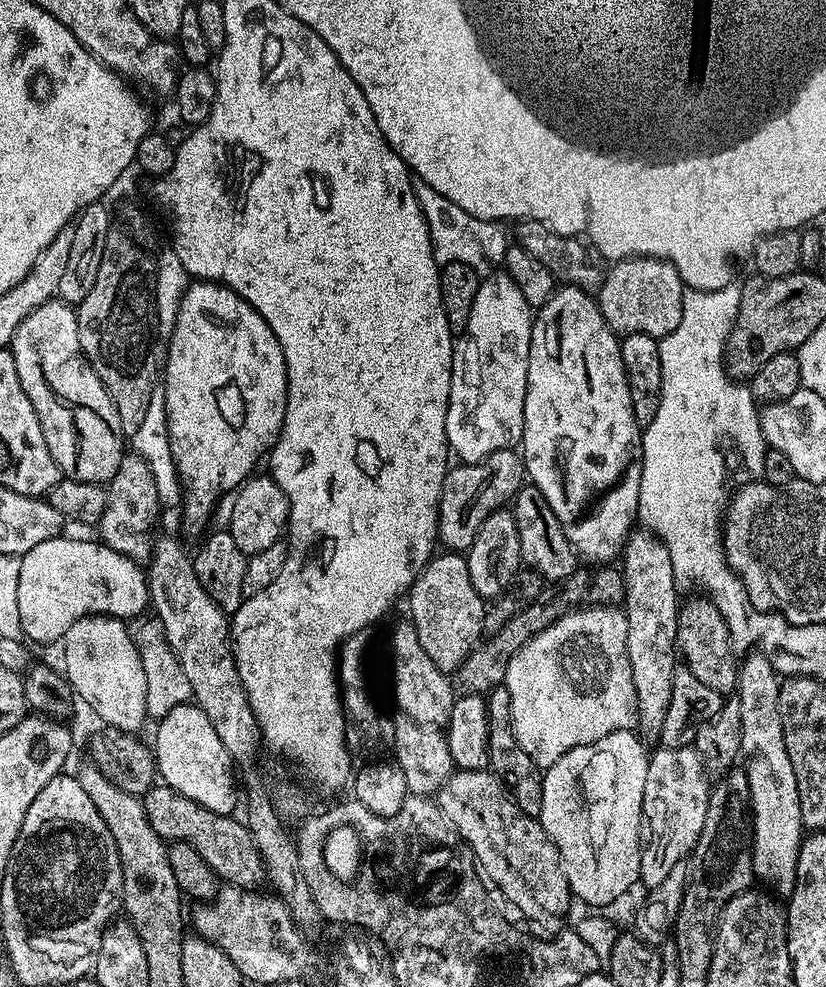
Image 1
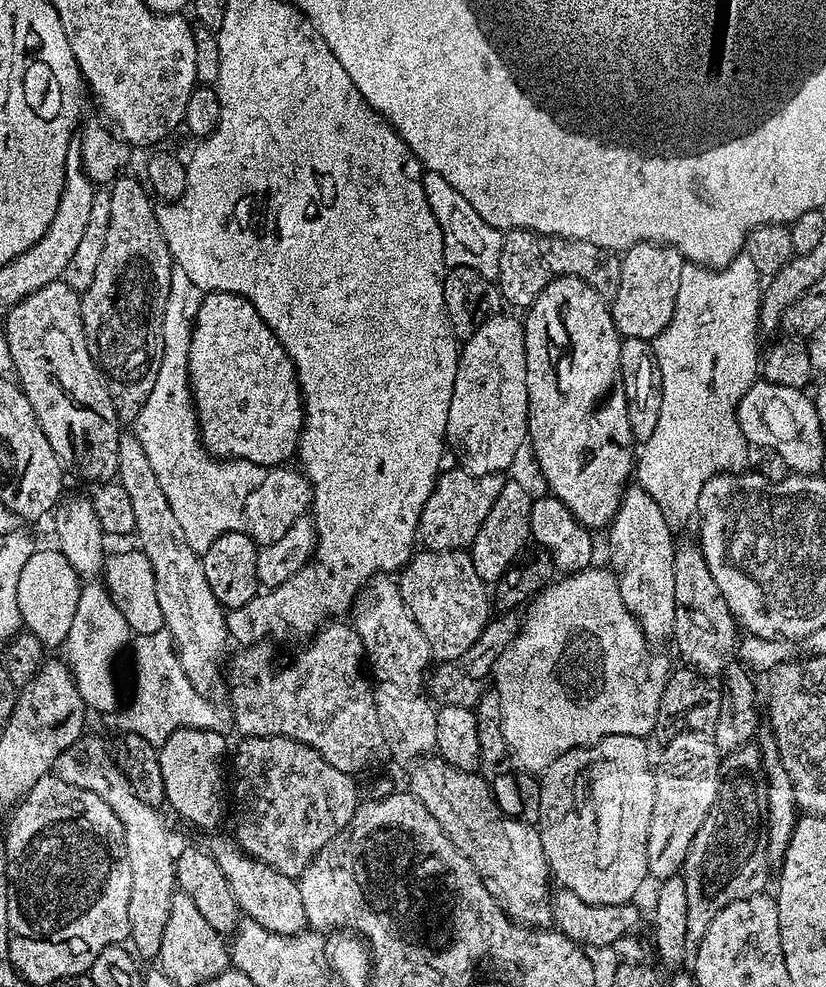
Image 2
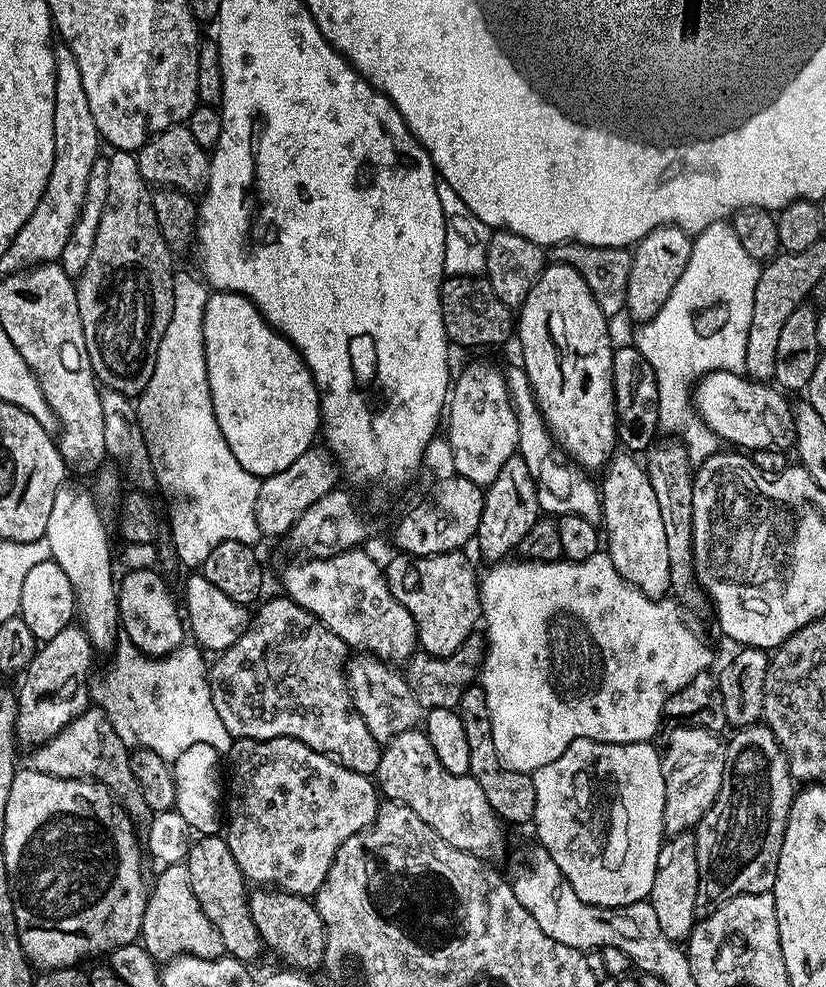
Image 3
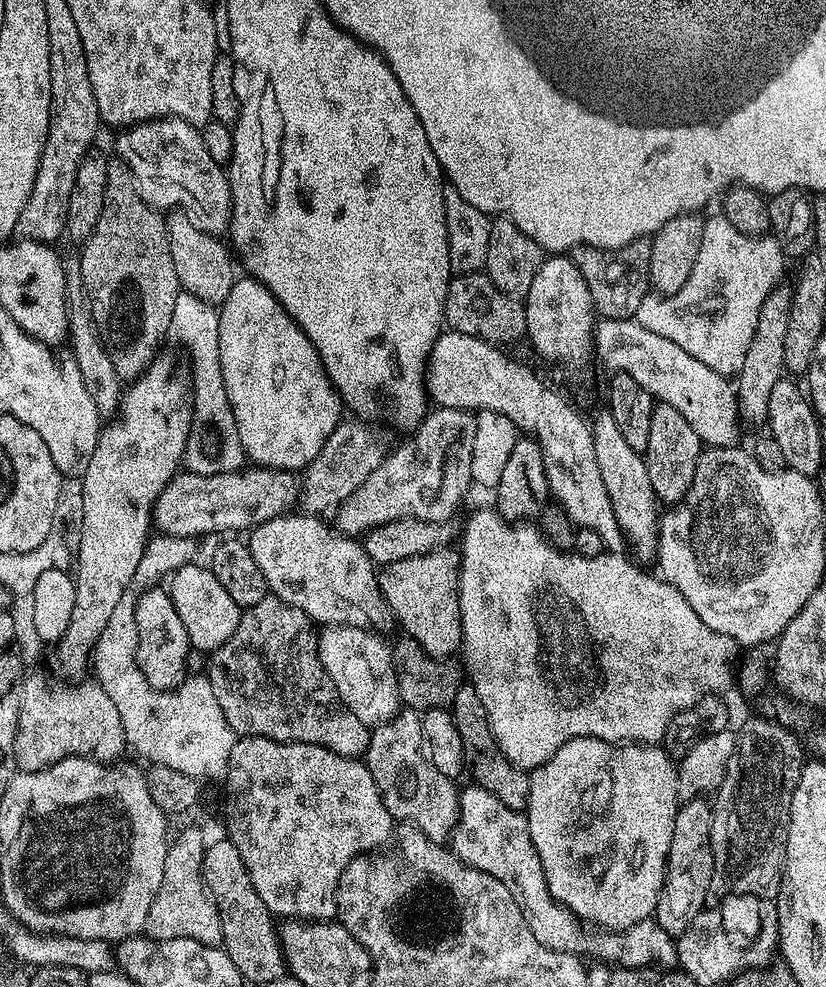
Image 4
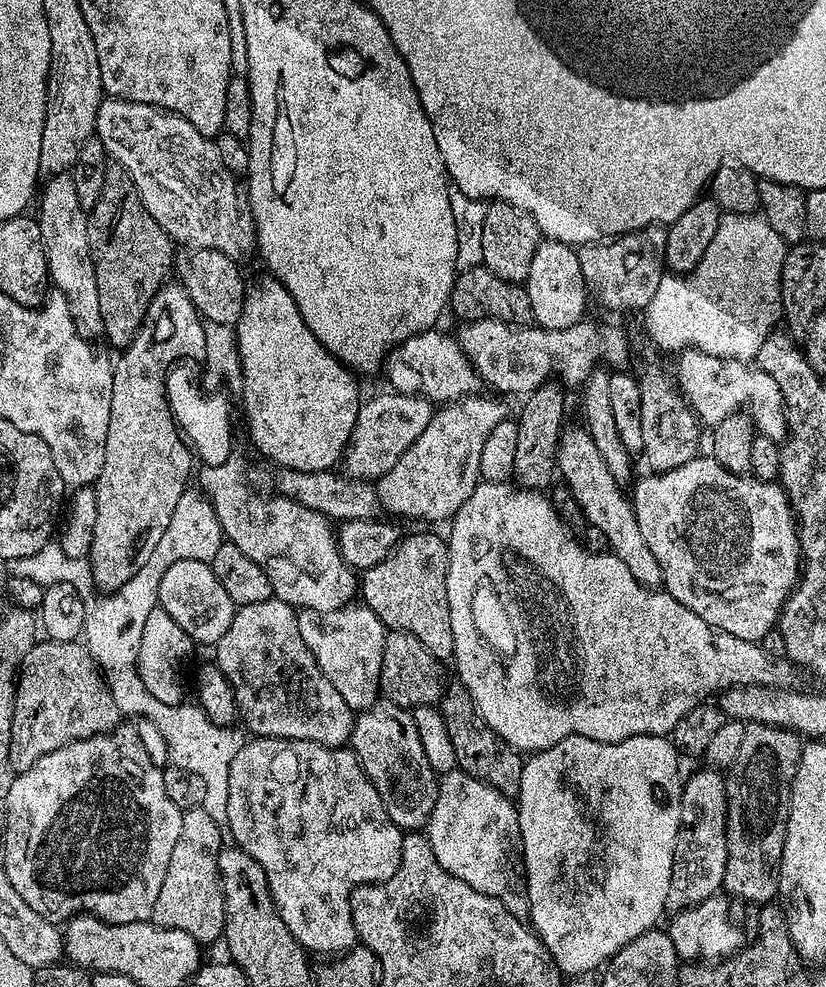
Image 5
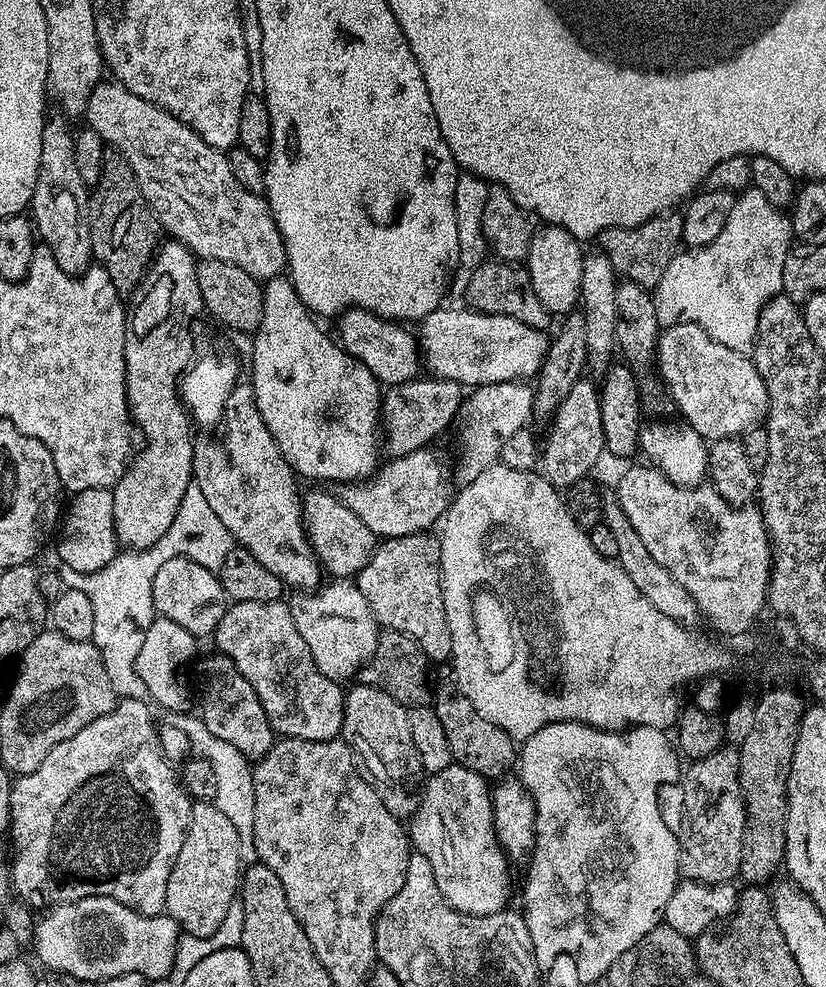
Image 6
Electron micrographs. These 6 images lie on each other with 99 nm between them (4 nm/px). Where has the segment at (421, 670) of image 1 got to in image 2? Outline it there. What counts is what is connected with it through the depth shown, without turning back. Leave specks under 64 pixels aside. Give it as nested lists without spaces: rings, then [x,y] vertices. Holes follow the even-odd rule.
[[[381,574],[371,581],[361,591],[350,623],[358,638],[362,638],[367,667],[373,677],[377,676],[377,681],[413,690],[425,683],[426,673],[434,660],[430,642],[426,642],[426,634],[422,634],[422,626],[414,622],[414,614],[410,614],[395,579]]]

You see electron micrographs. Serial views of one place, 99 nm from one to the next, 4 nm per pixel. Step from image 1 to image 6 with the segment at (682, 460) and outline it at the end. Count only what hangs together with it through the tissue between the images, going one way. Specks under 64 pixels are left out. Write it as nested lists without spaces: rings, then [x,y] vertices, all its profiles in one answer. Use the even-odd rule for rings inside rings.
[[[751,186],[736,196],[722,234],[701,248],[677,251],[653,295],[661,326],[696,324],[712,340],[747,353],[756,343],[758,318],[768,300],[783,293],[782,266],[794,243],[792,221]]]

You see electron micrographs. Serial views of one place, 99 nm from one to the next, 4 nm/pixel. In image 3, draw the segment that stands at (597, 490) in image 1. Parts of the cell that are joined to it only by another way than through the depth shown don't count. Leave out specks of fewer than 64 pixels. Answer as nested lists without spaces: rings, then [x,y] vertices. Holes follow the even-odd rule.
[[[549,263],[518,309],[518,340],[524,351],[522,367],[536,395],[552,439],[569,461],[585,470],[603,469],[618,448],[616,438],[616,395],[612,385],[612,354],[614,343],[608,333],[609,317],[598,310],[590,286],[565,264]]]

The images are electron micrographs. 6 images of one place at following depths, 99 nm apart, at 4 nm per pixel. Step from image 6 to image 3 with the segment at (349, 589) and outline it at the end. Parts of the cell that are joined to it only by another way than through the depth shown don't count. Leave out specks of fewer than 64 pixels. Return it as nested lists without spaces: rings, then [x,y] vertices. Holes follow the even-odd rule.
[[[371,654],[353,655],[346,665],[348,689],[354,706],[358,714],[362,714],[362,722],[366,722],[366,730],[381,742],[390,741],[398,734],[417,727],[422,720],[420,703],[414,698],[407,679],[396,672],[399,671],[393,665]]]

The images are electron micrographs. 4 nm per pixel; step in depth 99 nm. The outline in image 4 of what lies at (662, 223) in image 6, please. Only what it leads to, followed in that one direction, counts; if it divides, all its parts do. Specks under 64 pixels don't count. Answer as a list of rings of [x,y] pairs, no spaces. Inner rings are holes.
[[[641,238],[621,248],[595,248],[580,244],[571,249],[570,258],[578,266],[578,274],[590,290],[592,307],[606,320],[631,320],[636,315],[642,298],[649,295],[651,239]]]

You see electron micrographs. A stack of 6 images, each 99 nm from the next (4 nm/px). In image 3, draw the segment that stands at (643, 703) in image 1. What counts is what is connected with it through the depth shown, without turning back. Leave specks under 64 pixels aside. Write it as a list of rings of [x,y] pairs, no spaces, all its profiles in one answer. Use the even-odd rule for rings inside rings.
[[[620,450],[604,465],[602,475],[604,481],[601,479],[598,484],[602,532],[606,537],[606,554],[610,562],[614,562],[614,570],[618,570],[626,582],[642,590],[642,594],[653,598],[667,597],[672,587],[669,547],[666,546],[657,495],[654,494],[645,465],[635,455]]]

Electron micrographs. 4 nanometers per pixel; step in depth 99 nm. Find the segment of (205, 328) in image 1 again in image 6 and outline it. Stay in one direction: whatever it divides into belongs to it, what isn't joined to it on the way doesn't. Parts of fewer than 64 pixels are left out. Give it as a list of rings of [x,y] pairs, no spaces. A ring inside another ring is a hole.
[[[287,275],[275,276],[262,284],[262,322],[252,336],[253,360],[250,383],[266,422],[266,430],[278,442],[278,450],[286,458],[297,477],[335,482],[363,482],[377,471],[382,448],[378,443],[378,429],[382,424],[382,385],[358,358],[354,358],[319,328],[317,317],[298,298]]]

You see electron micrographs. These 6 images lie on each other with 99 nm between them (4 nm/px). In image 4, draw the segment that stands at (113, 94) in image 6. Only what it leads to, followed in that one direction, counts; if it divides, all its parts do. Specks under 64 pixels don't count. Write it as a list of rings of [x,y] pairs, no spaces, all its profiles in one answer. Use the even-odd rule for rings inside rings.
[[[148,120],[123,129],[115,155],[126,161],[136,179],[140,197],[157,210],[176,209],[187,214],[202,230],[220,238],[232,221],[232,191],[227,171],[206,151],[203,135],[184,120]]]

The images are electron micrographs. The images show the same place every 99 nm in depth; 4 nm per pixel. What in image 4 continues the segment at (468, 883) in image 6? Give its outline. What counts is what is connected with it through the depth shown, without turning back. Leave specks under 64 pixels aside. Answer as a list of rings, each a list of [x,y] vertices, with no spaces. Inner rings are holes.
[[[475,782],[469,783],[469,788],[461,787],[459,793],[460,813],[452,829],[450,850],[463,864],[498,878],[498,882],[514,894],[518,910],[522,910],[534,938],[538,938],[542,946],[571,952],[581,958],[593,956],[596,960],[609,960],[612,966],[621,968],[652,968],[656,964],[661,964],[664,970],[677,967],[676,940],[654,919],[643,920],[621,932],[609,932],[607,928],[589,926],[557,902],[546,886],[544,867],[538,858],[538,850],[534,850],[524,812],[502,806],[490,790],[482,790]]]

